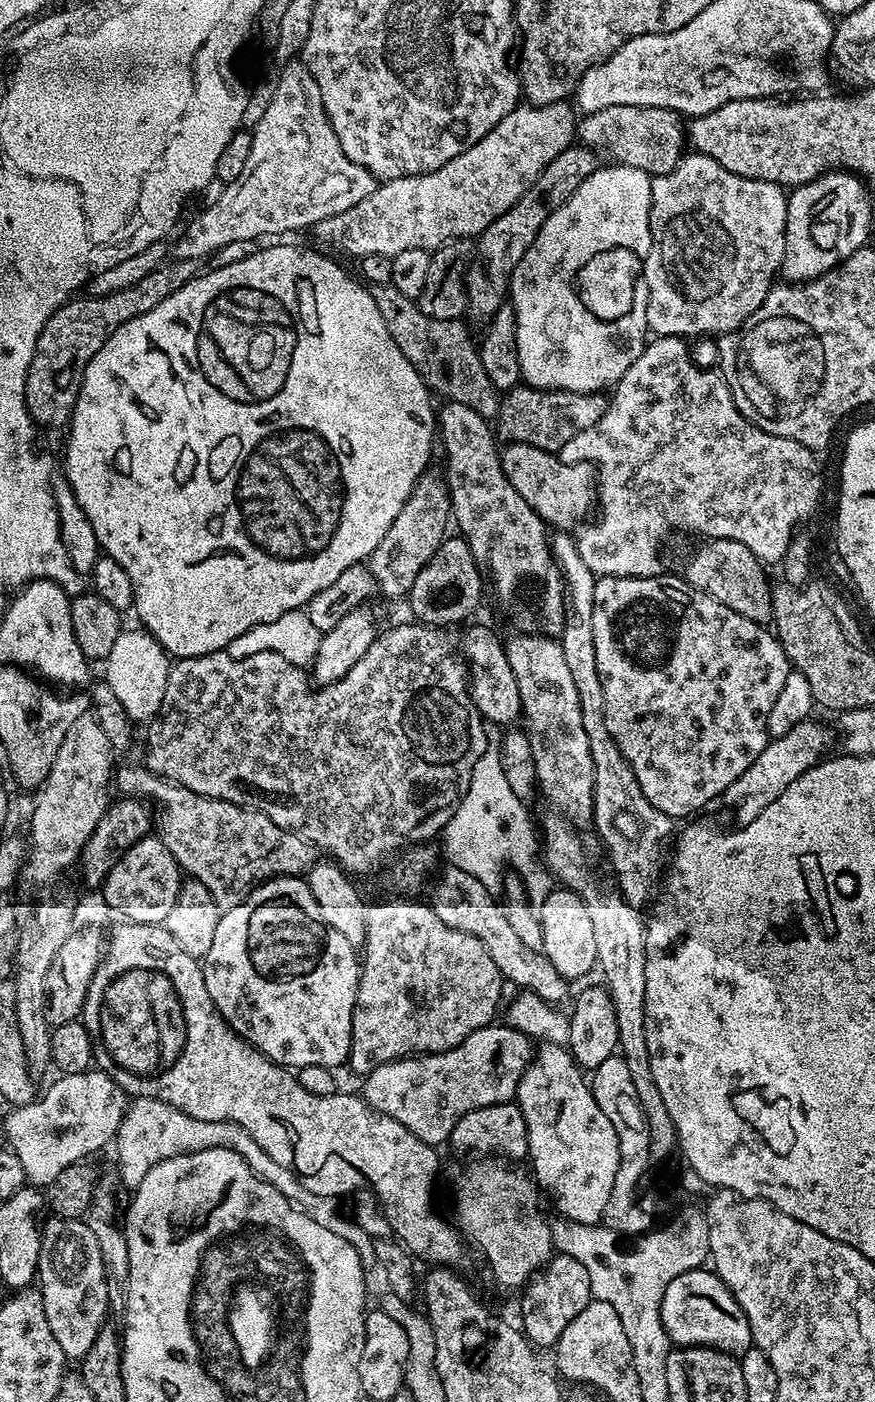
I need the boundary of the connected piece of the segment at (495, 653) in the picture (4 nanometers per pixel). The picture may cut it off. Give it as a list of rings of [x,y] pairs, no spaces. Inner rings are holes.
[[[476,624],[464,636],[463,659],[470,669],[470,687],[472,700],[480,715],[490,724],[512,726],[521,719],[520,691],[514,678],[514,670],[510,670],[508,653],[502,640],[482,625]]]

